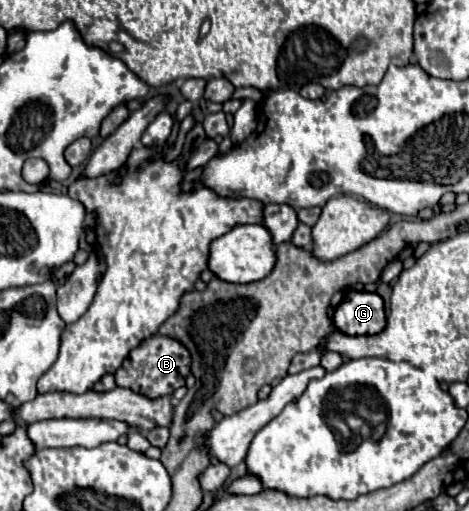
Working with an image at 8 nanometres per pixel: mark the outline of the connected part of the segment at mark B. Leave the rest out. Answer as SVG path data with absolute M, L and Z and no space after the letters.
M154 335L140 343L122 363L122 367L116 371L116 385L128 387L136 393L142 393L150 399L172 395L178 387L186 385L186 377L190 375L190 355L188 351L170 337Z

